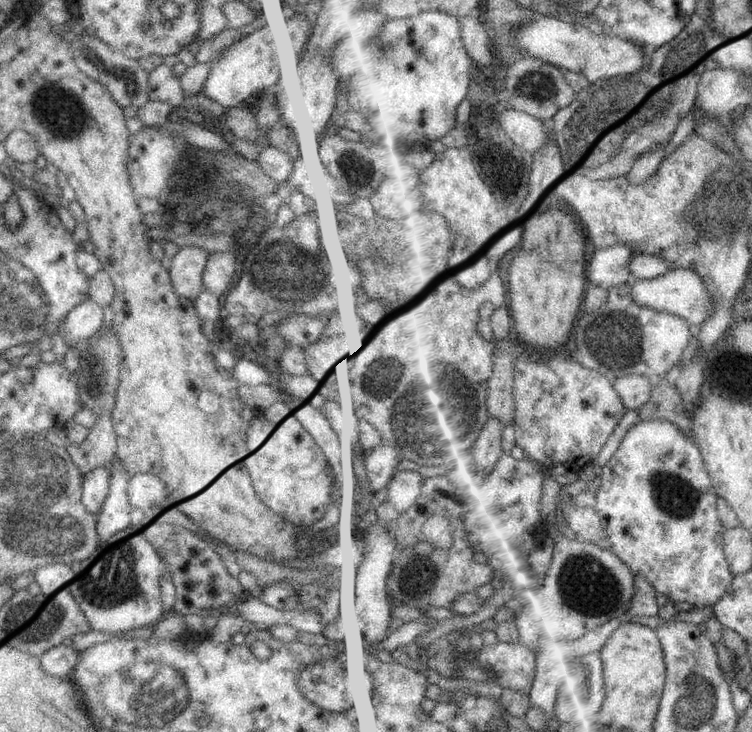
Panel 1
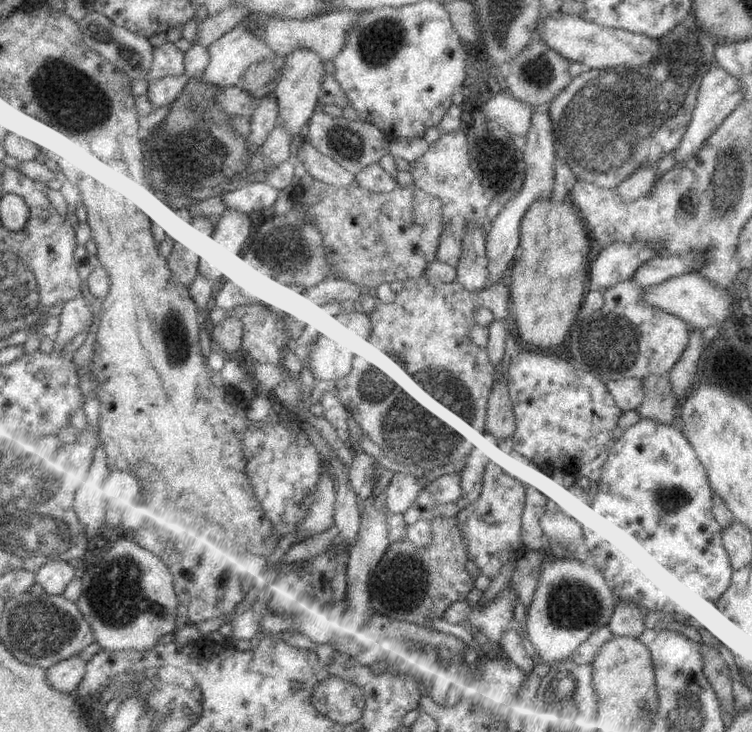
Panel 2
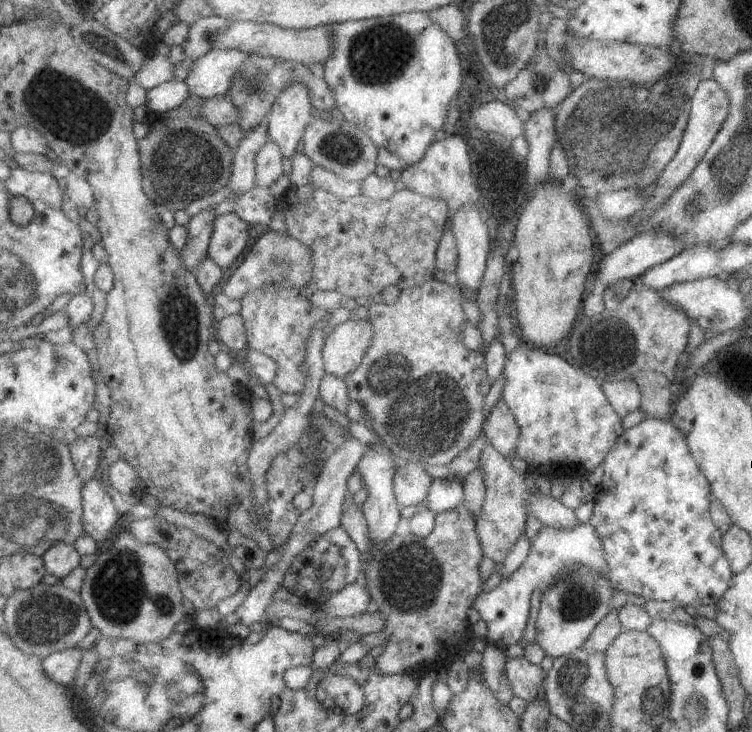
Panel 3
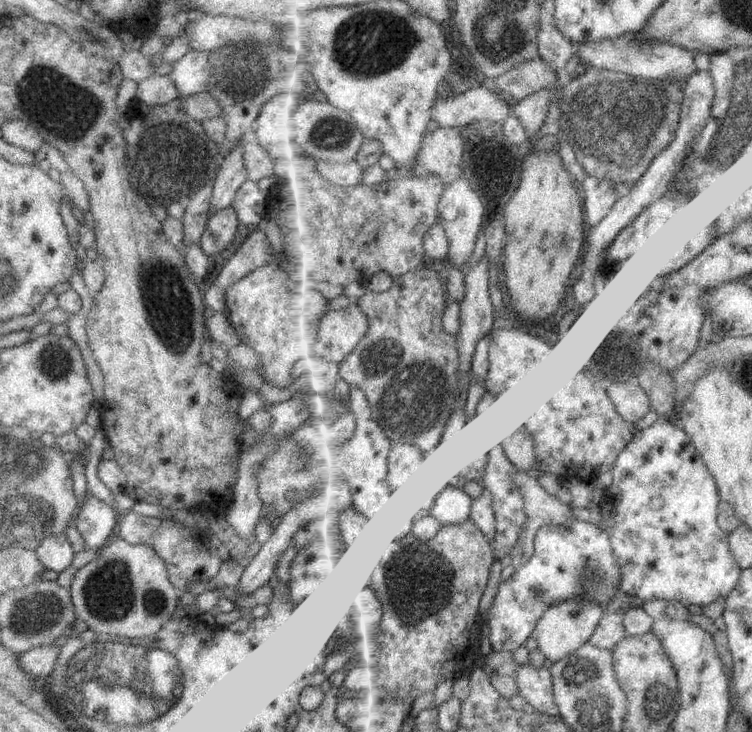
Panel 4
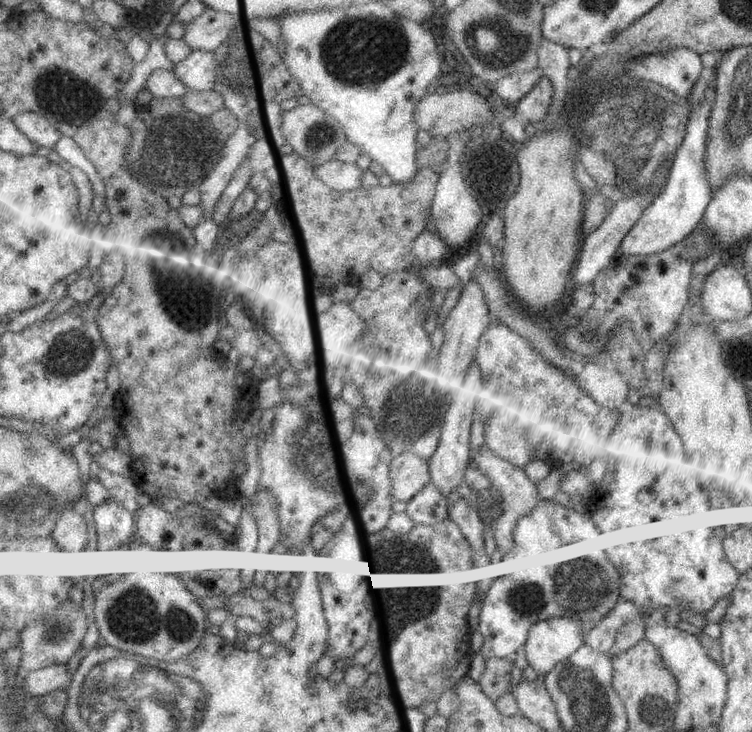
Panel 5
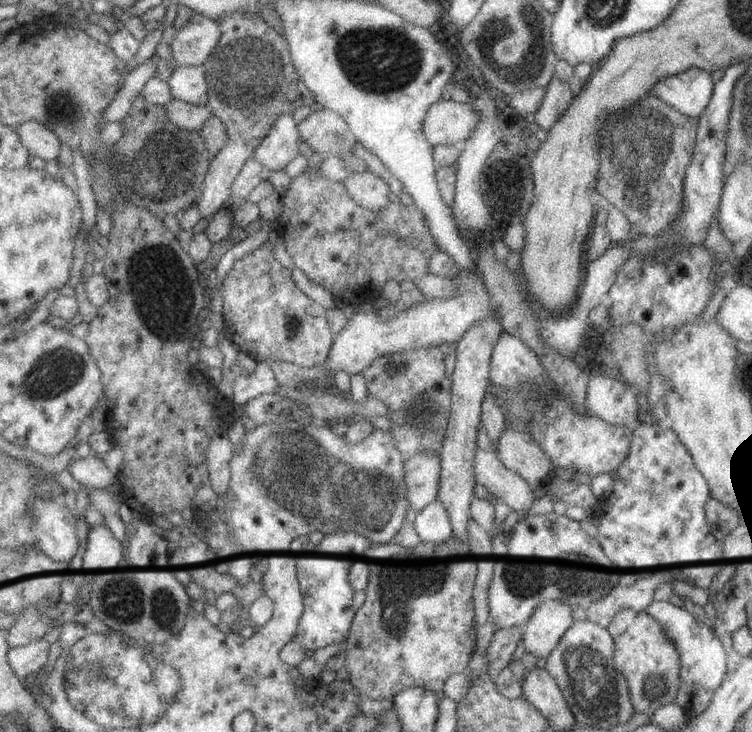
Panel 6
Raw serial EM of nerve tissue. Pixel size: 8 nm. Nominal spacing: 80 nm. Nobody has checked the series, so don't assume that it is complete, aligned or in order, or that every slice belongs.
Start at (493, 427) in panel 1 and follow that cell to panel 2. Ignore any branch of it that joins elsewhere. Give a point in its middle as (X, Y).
(471, 476)

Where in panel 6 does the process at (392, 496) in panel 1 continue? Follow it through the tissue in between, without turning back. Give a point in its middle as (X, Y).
(422, 473)

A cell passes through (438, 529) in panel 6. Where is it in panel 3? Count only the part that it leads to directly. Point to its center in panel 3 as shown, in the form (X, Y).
(444, 493)

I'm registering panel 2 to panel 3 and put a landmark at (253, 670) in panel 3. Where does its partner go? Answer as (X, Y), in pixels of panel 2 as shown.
(252, 678)

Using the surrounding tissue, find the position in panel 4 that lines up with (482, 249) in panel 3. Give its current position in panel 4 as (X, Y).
(472, 236)

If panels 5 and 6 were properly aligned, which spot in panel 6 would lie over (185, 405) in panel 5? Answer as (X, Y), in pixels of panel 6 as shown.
(172, 421)

